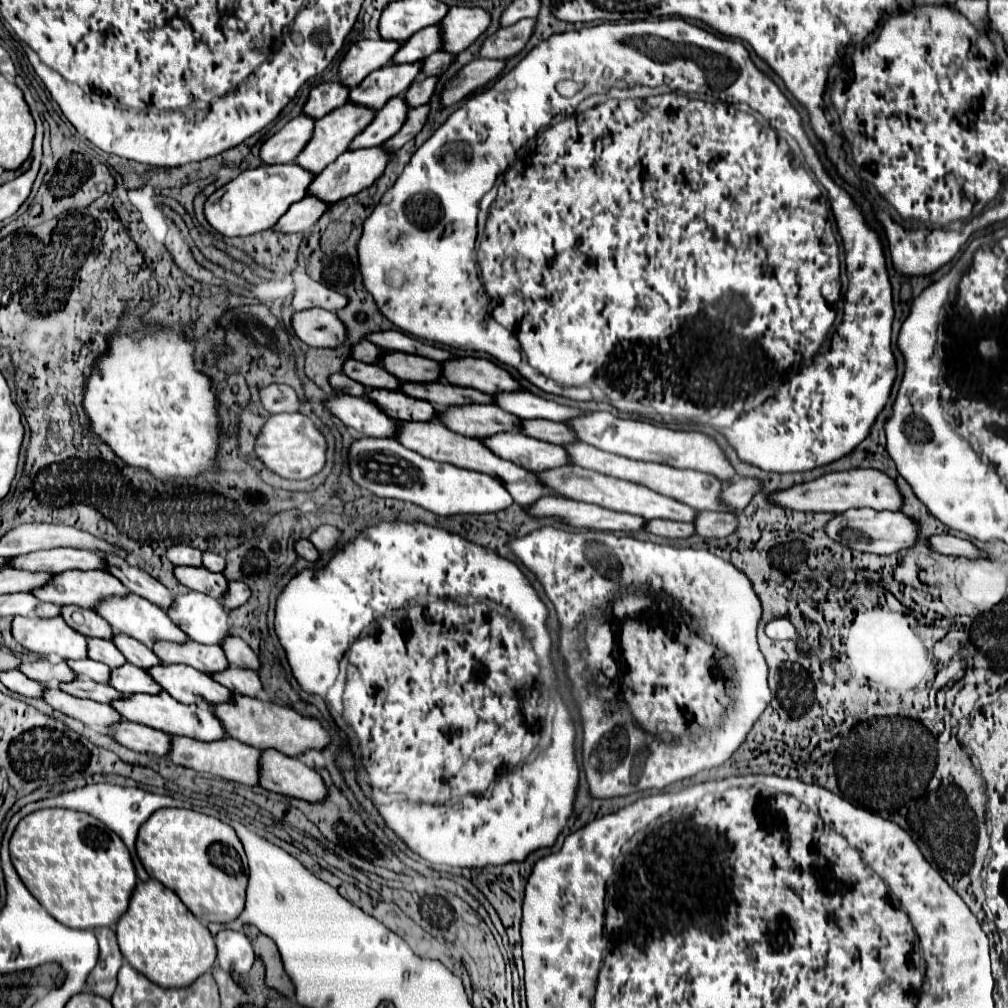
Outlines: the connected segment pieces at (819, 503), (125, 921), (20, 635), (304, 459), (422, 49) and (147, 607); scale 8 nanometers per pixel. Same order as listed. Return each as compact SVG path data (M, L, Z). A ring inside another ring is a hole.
M857 468L849 472L831 472L813 482L797 484L789 490L771 496L771 502L789 510L811 510L811 512L845 512L849 508L873 508L873 510L901 510L903 494L897 482L881 470Z
M159 880L137 884L129 910L117 922L115 932L125 960L163 988L183 988L193 984L201 974L211 972L217 958L213 934L189 912L181 898Z
M17 616L13 620L13 638L23 648L41 656L57 654L63 660L87 658L87 638L67 626L63 618Z
M275 414L267 420L261 434L257 436L257 456L267 468L289 480L307 480L319 474L327 464L327 442L315 422L301 414Z
M429 26L419 30L417 34L413 34L407 42L403 42L401 50L397 52L397 56L393 58L395 64L405 64L405 62L417 62L417 60L425 60L427 56L431 56L433 52L441 50L441 26Z
M137 594L129 596L129 600L105 600L105 604L101 604L99 616L103 616L115 632L127 634L149 646L153 646L153 642L159 642L159 640L177 642L177 644L185 644L189 640L189 636L169 618L169 614L165 610L157 608L155 604L149 604L149 600L145 600Z

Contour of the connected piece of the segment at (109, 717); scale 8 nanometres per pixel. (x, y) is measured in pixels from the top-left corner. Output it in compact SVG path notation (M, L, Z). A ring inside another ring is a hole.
M53 684L53 688L49 688L49 692L45 692L43 700L49 706L53 706L55 710L59 710L71 718L77 718L91 728L97 728L97 726L107 728L111 724L123 722L123 716L111 704L97 704L93 700L75 698L75 696L59 690L57 684Z

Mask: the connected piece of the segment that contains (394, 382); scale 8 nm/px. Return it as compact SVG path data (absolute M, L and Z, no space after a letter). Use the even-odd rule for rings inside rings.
M349 358L343 366L343 372L367 388L387 388L387 390L401 388L401 380L391 372L387 372L385 368L381 368L381 364L365 364Z

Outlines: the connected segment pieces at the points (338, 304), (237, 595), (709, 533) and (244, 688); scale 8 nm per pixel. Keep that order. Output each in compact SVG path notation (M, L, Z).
M297 268L293 272L293 280L297 284L297 290L293 294L293 310L307 310L307 308L325 308L325 310L341 310L347 300L339 292L333 292L325 284L311 280L309 274L303 268Z
M229 582L229 596L223 600L227 608L237 608L245 604L251 596L251 590L245 582Z
M701 512L701 520L695 520L697 534L703 538L725 538L737 530L737 516L721 512Z
M227 668L227 672L219 672L219 676L213 676L219 684L223 684L225 688L229 688L235 694L243 694L243 696L251 696L255 698L261 690L261 678L257 672L253 670L243 670L243 668Z

